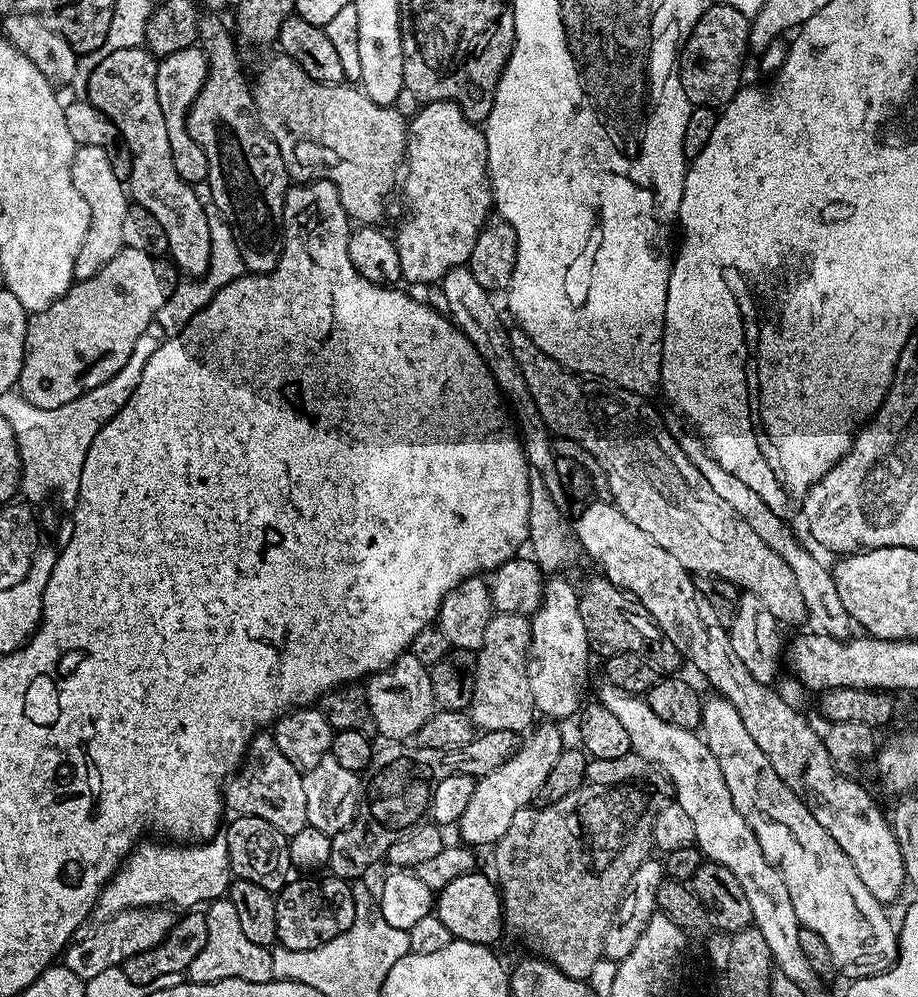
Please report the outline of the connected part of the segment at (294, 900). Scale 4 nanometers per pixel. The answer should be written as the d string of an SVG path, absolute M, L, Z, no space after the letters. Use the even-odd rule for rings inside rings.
M325 874L321 880L316 878L289 879L275 897L276 939L279 947L290 950L310 950L338 938L356 917L356 907L352 897L352 884L337 876Z

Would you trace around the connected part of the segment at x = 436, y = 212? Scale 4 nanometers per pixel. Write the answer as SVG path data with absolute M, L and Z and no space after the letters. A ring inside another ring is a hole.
M434 100L423 105L424 108L407 125L408 142L406 145L406 168L408 173L403 173L402 188L404 184L404 208L408 213L400 220L400 225L394 231L396 249L400 259L400 274L405 281L409 280L412 284L432 284L440 282L444 275L452 268L467 265L470 254L474 250L474 242L485 231L484 223L488 220L488 212L493 211L492 186L488 178L488 155L486 154L486 138L483 131L473 121L466 119L464 110L455 100Z

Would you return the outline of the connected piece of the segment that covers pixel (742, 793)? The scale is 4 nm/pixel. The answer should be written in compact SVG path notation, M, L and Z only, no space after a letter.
M710 696L702 703L700 728L704 741L718 758L718 766L722 766L722 778L726 778L726 788L738 814L746 818L758 838L758 846L762 846L762 854L780 869L801 925L814 930L826 942L835 971L848 976L849 981L890 970L902 954L902 941L897 925L888 917L889 909L870 894L838 842L789 791L779 767L750 738L734 706L724 696Z

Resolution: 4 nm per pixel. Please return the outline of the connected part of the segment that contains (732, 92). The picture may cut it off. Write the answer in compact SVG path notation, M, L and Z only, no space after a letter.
M721 2L709 3L708 8L698 18L697 25L693 28L689 53L682 52L678 68L680 76L680 88L688 95L689 105L692 106L723 106L740 91L742 81L740 75L744 72L744 55L749 55L748 44L749 17L740 13L733 6L724 5Z

